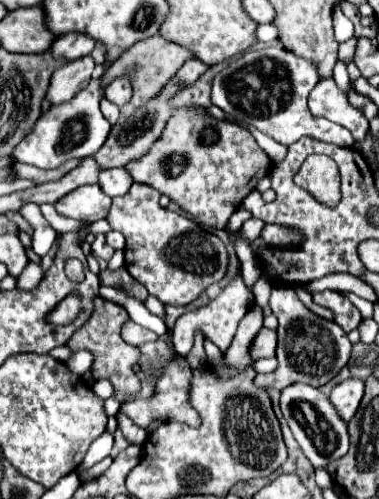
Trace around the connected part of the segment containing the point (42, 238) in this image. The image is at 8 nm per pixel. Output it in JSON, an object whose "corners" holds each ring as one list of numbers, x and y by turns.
{"corners":[[28,203,28,207,24,207,24,211,20,211,20,213,28,219,28,223,30,223,32,229,34,229,34,233,32,233,34,253,40,255,40,257,44,257,44,255,50,251,52,243,56,241,58,233,56,233,56,231,48,225,48,221,42,217,40,207,32,207,32,203]]}

